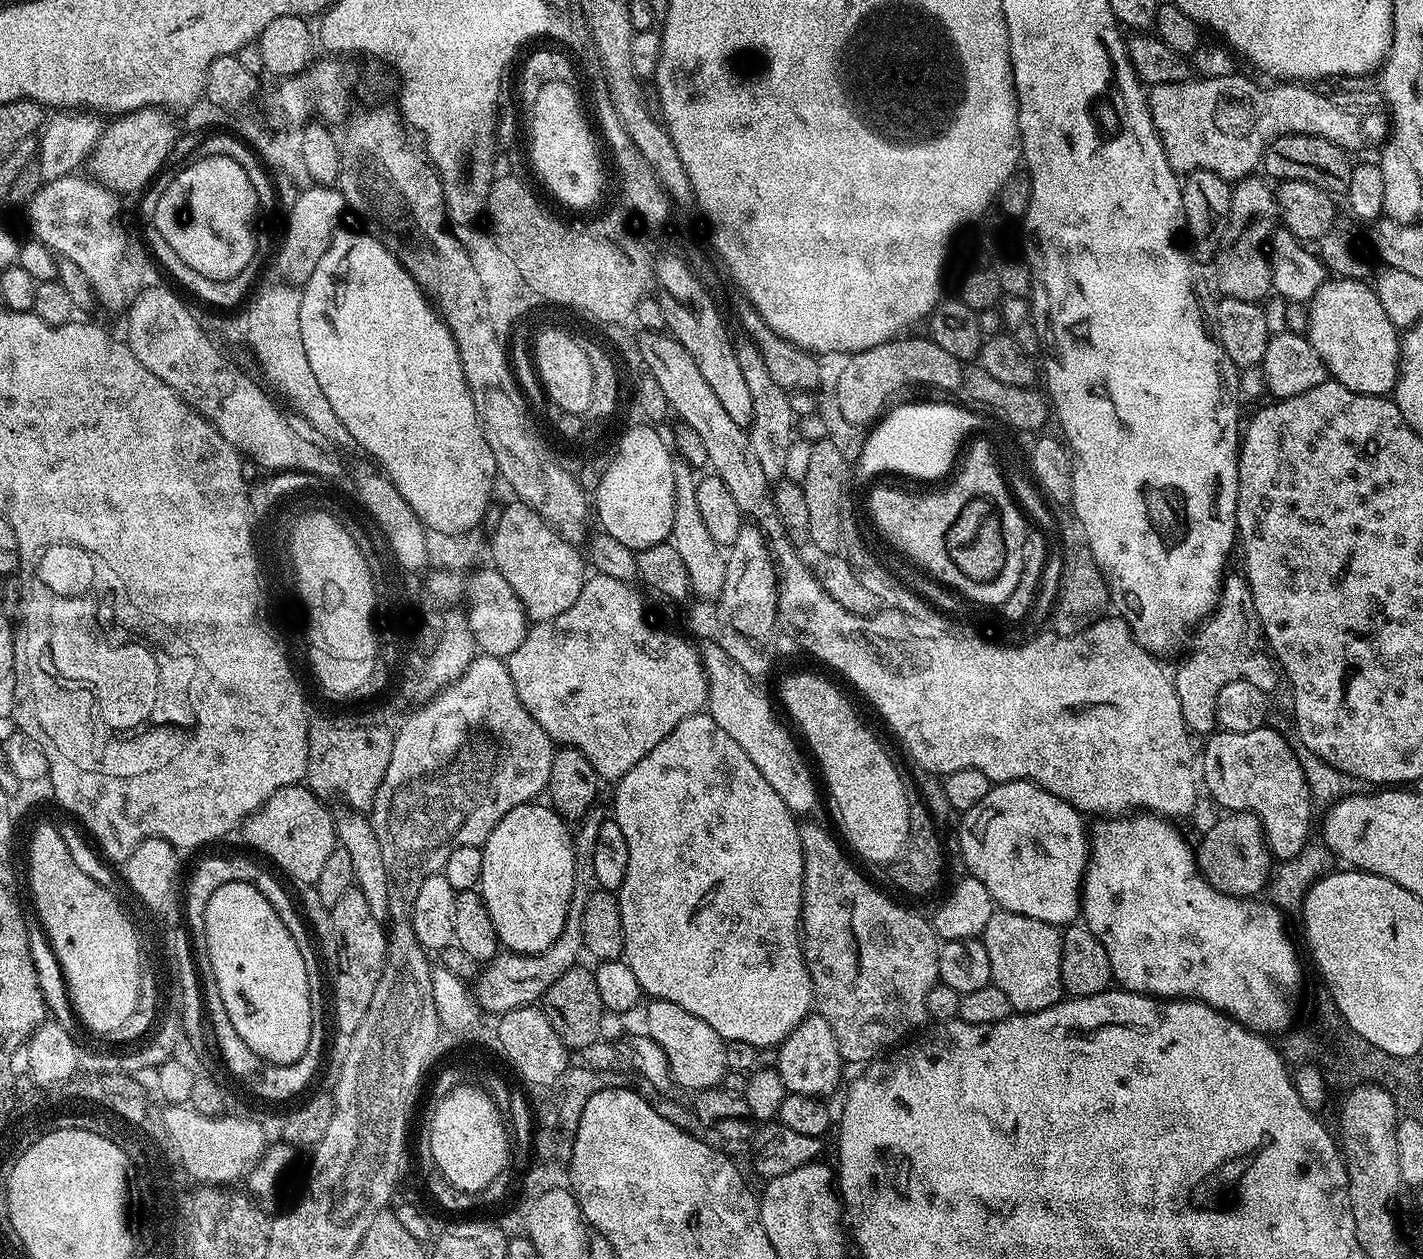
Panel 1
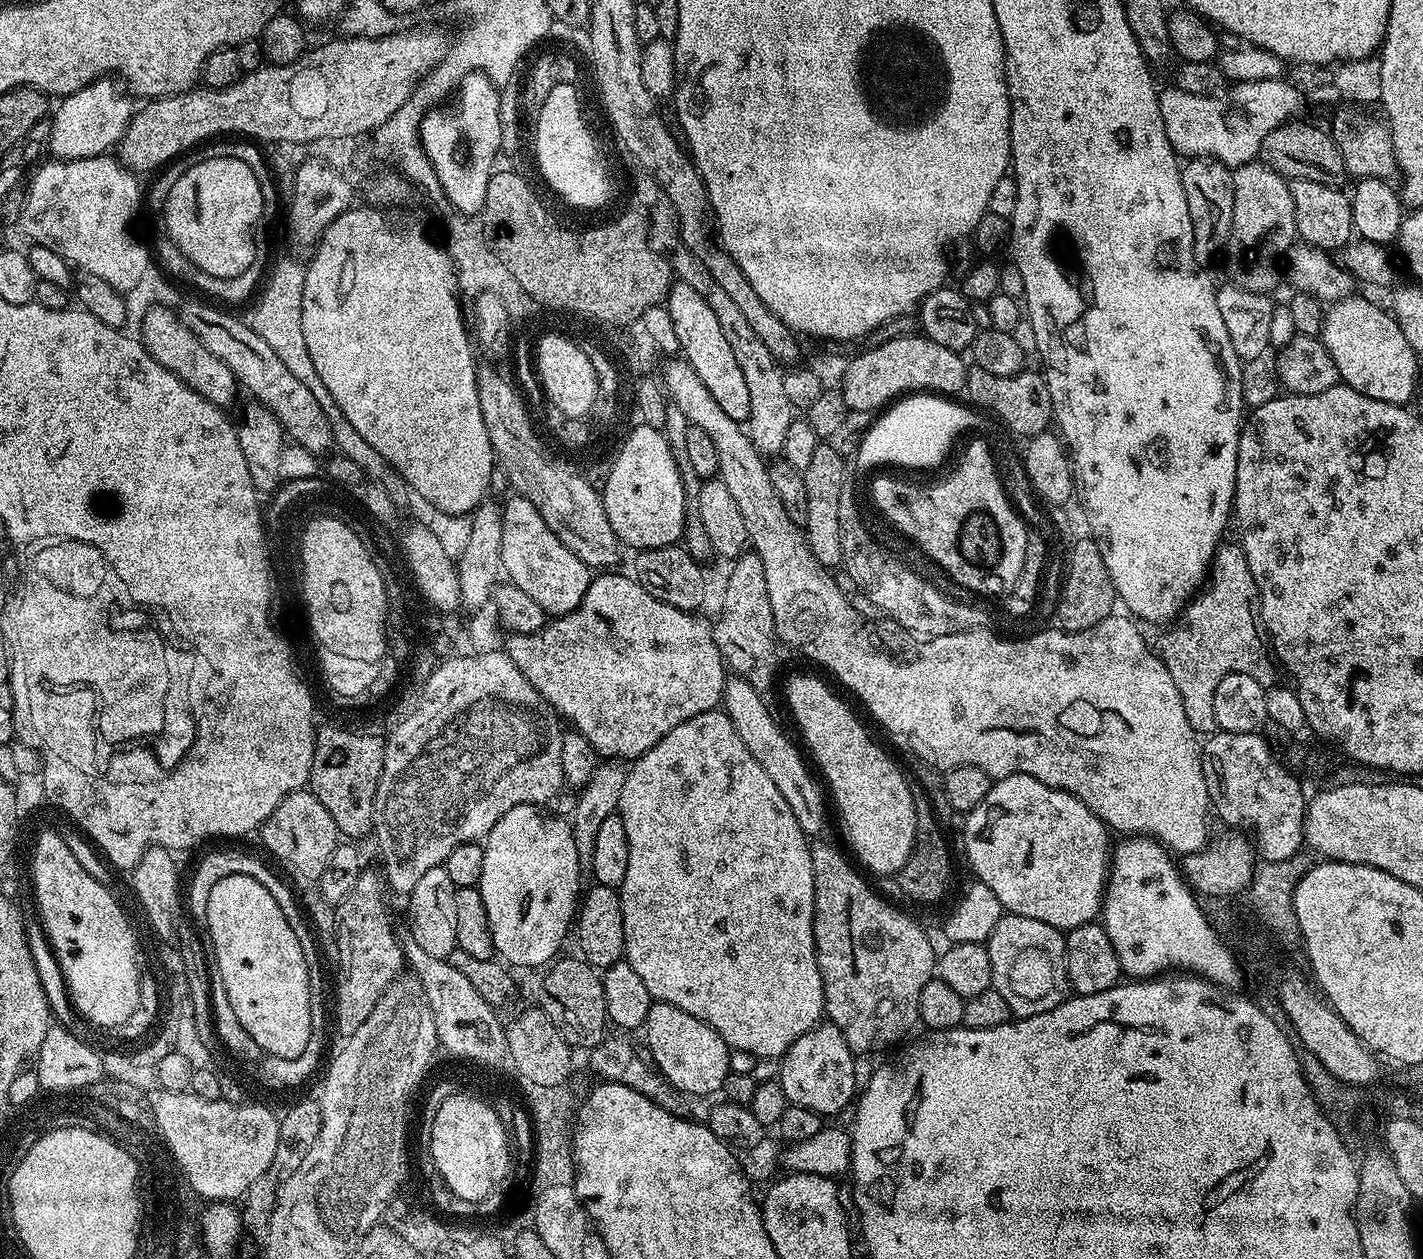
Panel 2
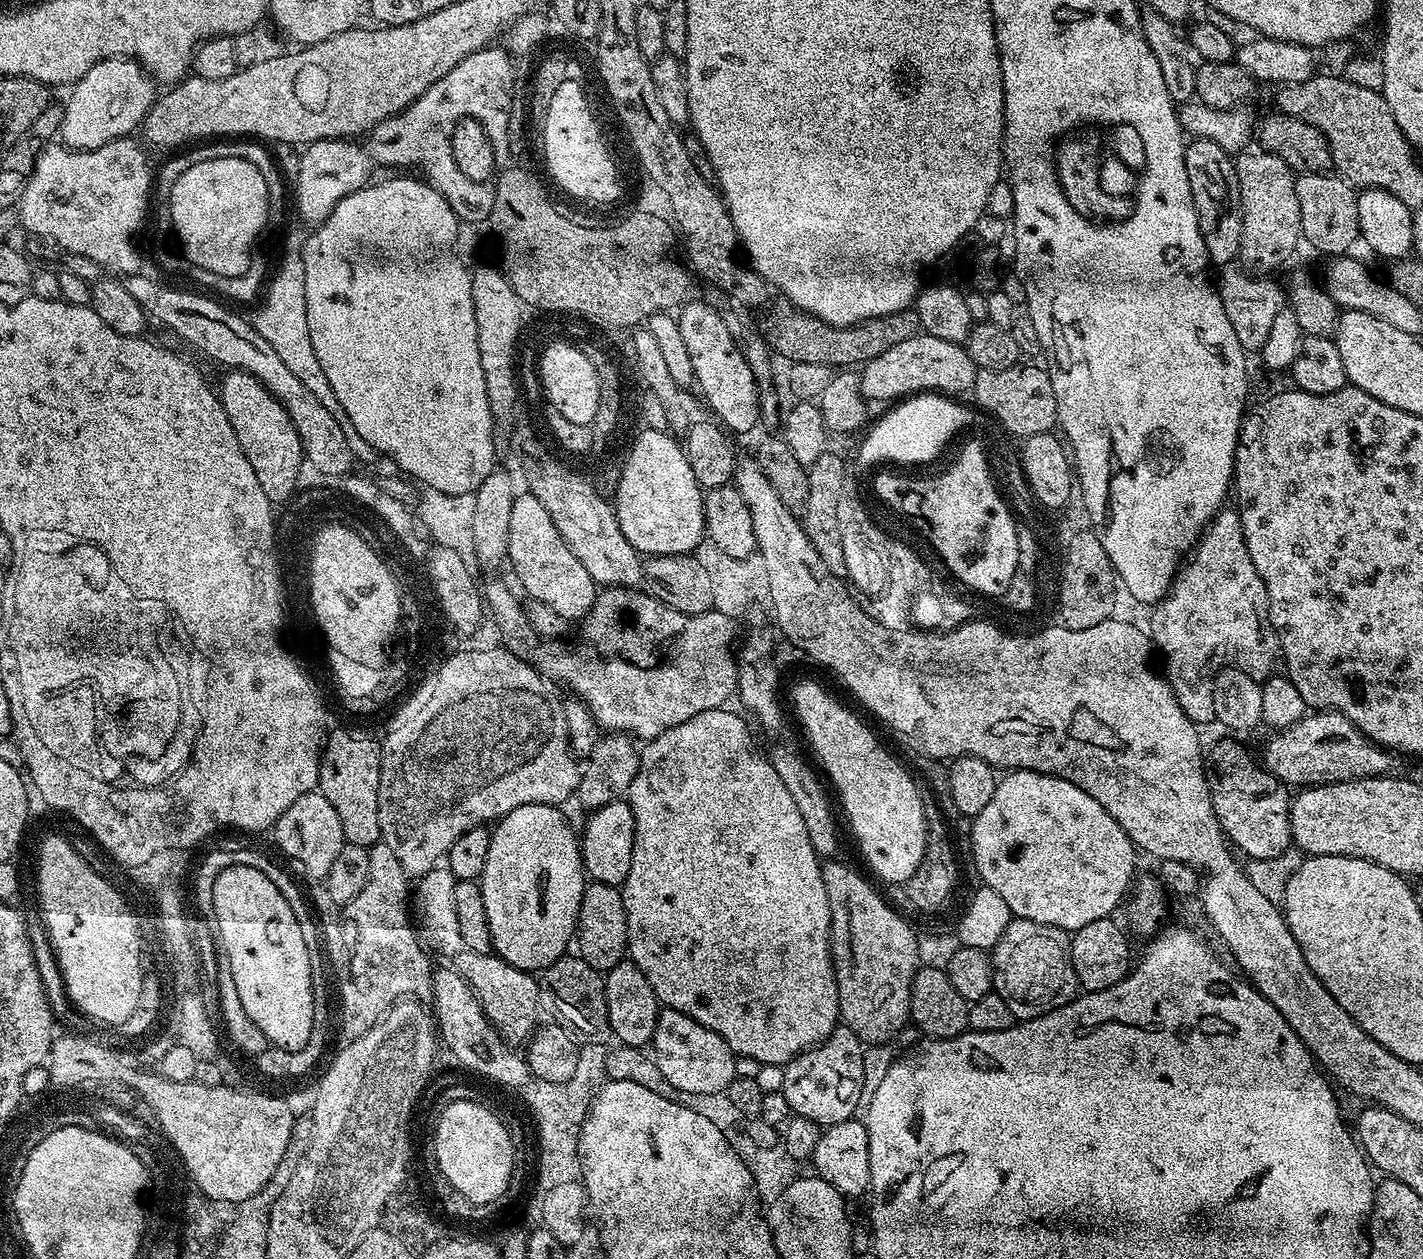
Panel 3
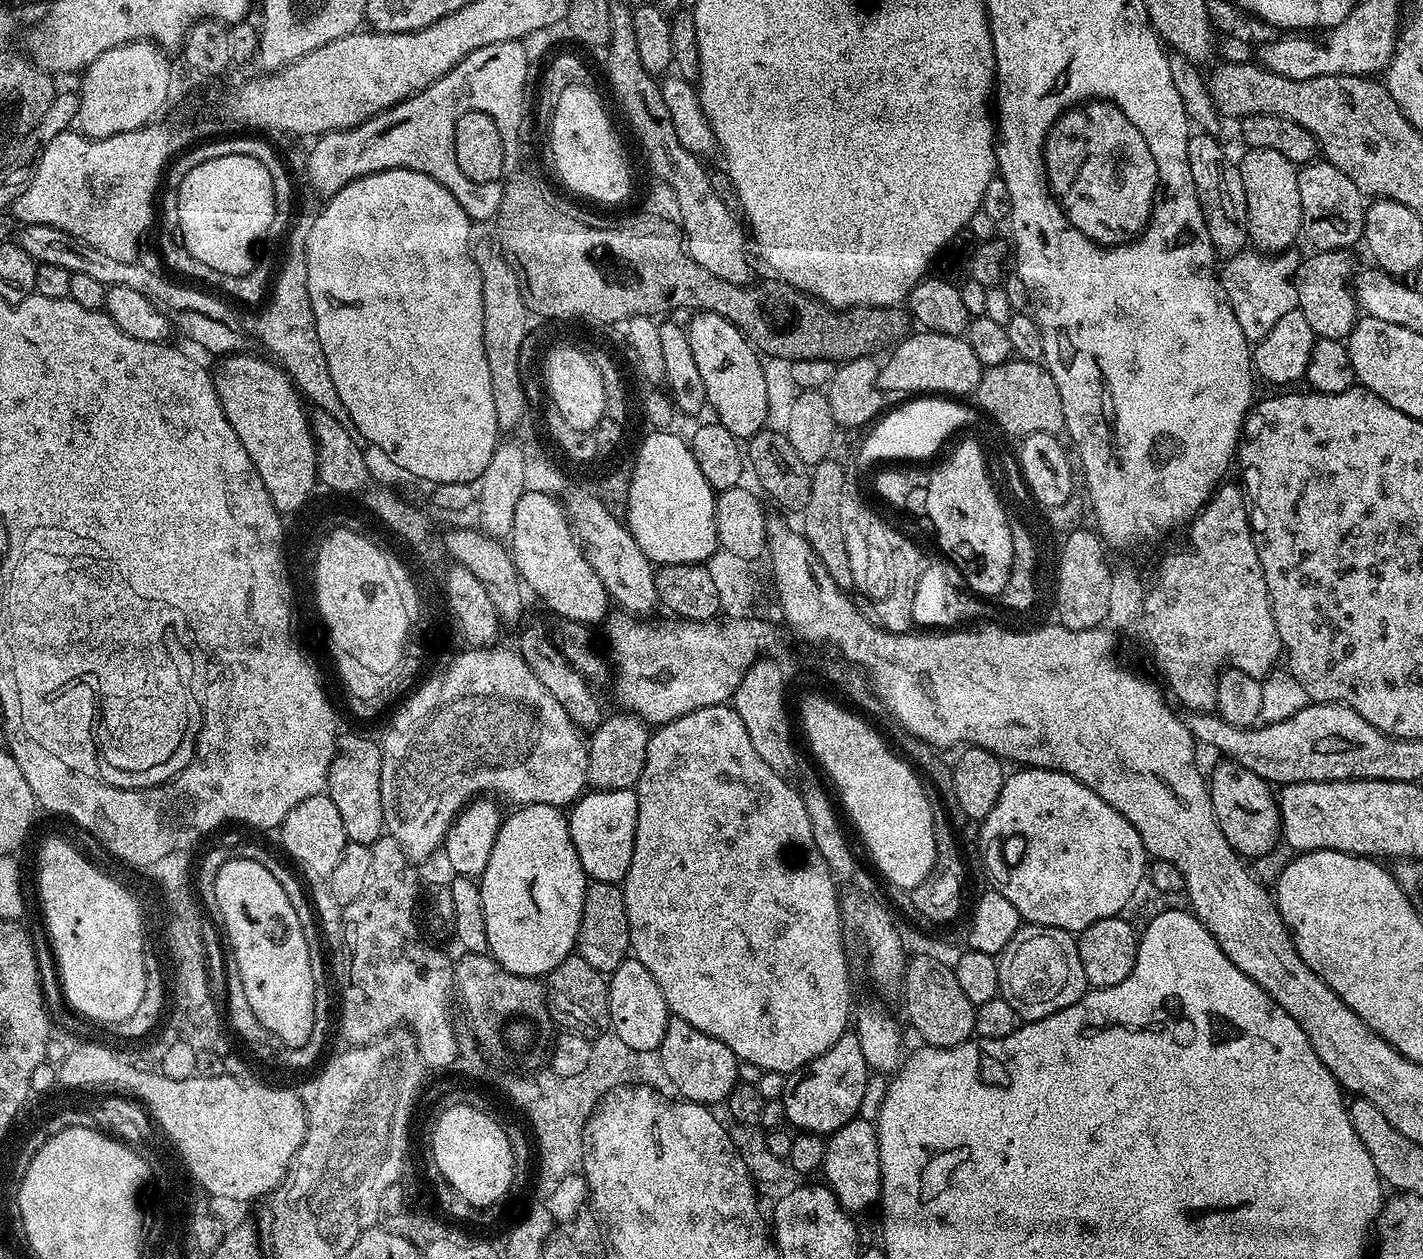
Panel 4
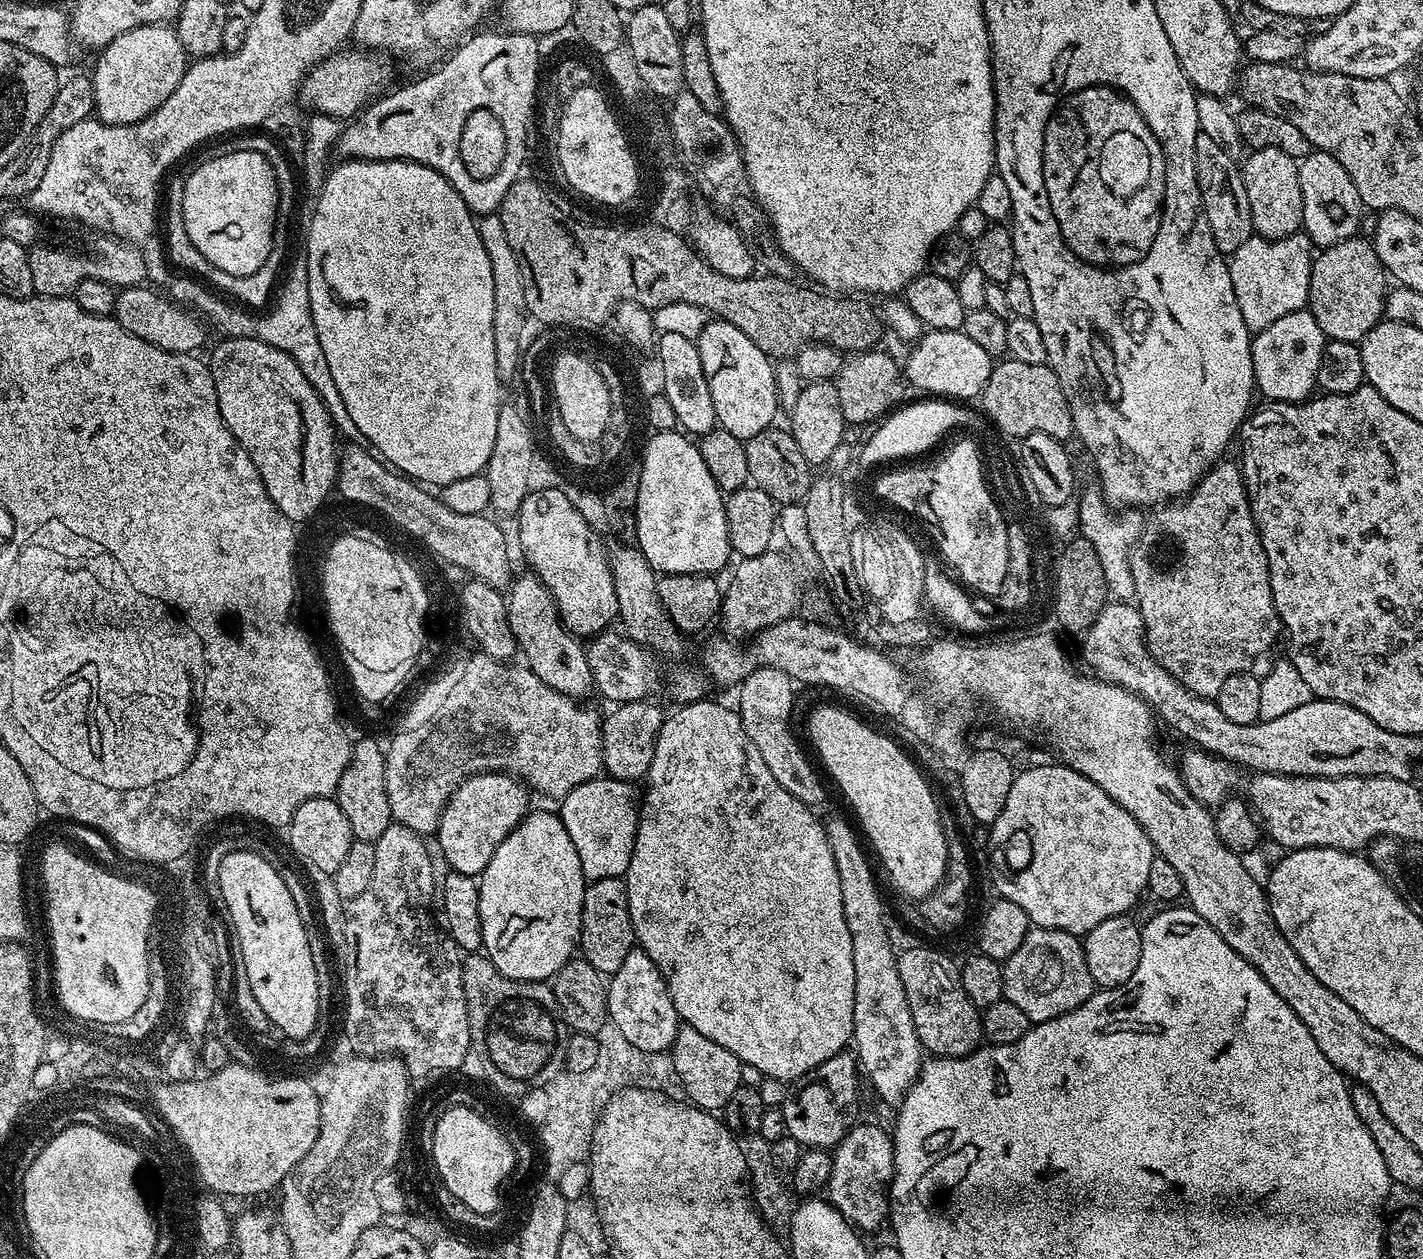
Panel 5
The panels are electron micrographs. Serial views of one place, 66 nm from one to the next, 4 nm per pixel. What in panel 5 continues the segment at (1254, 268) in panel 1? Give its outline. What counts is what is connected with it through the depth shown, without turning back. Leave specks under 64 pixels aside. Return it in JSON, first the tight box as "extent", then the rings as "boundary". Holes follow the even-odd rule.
{"extent":[1242,148,1304,240],"boundary":[[[1257,148],[1247,154],[1249,156],[1246,157],[1247,155],[1245,155],[1242,160],[1242,171],[1246,186],[1246,198],[1250,198],[1253,233],[1258,236],[1265,236],[1267,240],[1277,240],[1301,231],[1304,215],[1302,214],[1302,186],[1298,182],[1300,166],[1297,157],[1282,154],[1282,150],[1274,150],[1273,148]]]}

